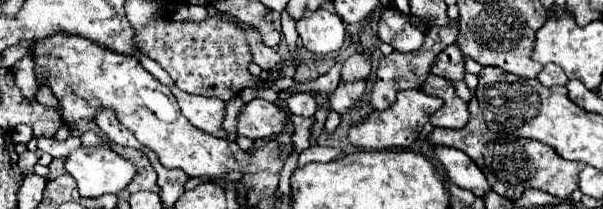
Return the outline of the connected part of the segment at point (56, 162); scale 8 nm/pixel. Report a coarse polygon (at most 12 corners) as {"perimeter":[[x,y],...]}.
{"perimeter":[[66,157],[52,159],[48,181],[66,175]]}

